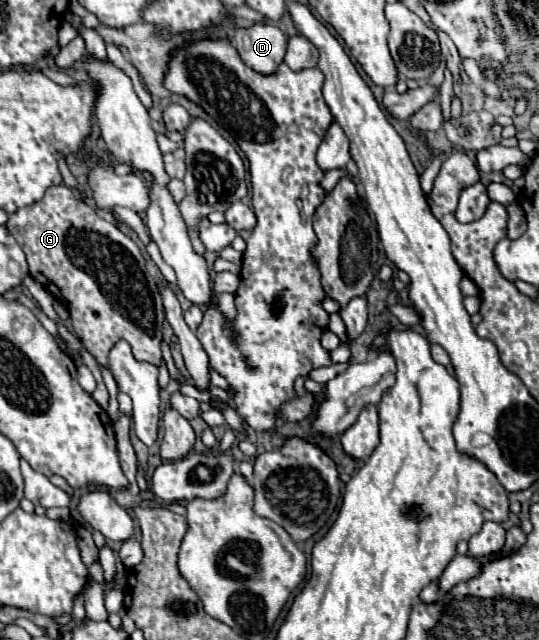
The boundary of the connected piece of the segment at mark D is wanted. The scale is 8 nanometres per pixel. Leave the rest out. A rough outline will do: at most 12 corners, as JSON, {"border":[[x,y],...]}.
{"border":[[258,23],[236,29],[240,59],[260,75],[276,73],[286,35]]}

